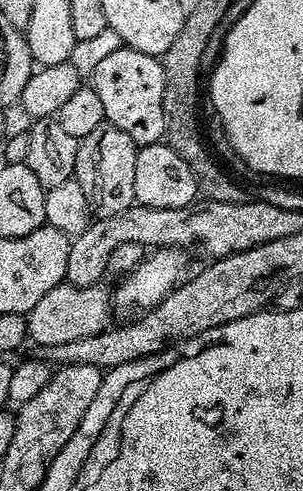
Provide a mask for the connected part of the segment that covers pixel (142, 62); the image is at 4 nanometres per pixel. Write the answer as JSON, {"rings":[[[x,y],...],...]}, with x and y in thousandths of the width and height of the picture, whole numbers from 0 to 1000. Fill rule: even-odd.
{"rings":[[[419,96],[383,100],[297,153],[297,179],[337,208],[353,253],[416,267],[449,297],[508,295],[541,279],[541,134],[525,122],[469,104]]]}

